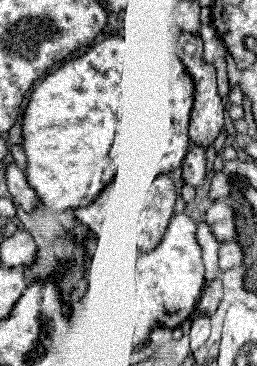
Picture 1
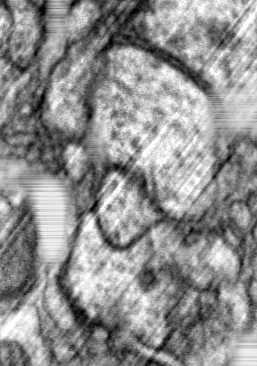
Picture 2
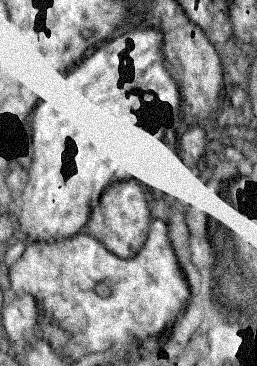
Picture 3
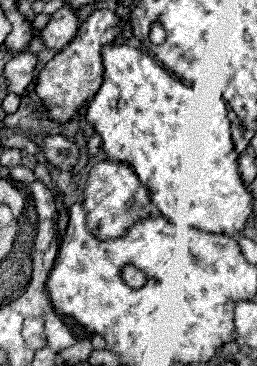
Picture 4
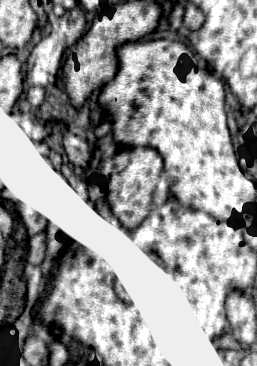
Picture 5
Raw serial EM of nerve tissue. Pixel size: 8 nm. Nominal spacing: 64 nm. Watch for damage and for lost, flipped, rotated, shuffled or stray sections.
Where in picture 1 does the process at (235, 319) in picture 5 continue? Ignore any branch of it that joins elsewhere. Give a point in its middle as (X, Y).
(7, 286)

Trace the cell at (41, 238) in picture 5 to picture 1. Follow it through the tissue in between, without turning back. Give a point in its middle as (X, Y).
(231, 257)

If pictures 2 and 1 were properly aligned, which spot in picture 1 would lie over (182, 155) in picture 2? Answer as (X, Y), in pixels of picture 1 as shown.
(61, 152)

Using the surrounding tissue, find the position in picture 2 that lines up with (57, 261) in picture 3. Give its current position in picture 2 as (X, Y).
(191, 250)

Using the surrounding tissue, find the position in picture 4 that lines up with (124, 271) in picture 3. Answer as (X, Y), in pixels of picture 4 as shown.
(108, 256)

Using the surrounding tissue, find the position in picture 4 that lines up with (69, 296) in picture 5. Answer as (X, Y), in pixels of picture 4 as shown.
(68, 281)

